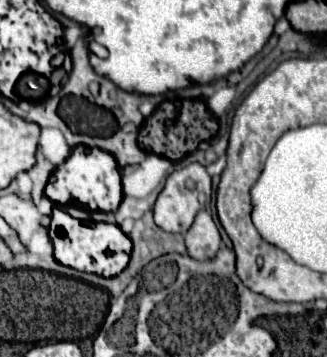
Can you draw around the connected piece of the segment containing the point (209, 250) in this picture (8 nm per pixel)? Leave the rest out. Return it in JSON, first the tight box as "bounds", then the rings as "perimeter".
{"bounds":[184,210,222,260],"perimeter":[[[206,210],[196,214],[196,220],[184,238],[186,238],[188,254],[196,260],[214,258],[214,254],[218,252],[220,242],[222,242],[220,232],[218,232],[210,212],[206,212]]]}

